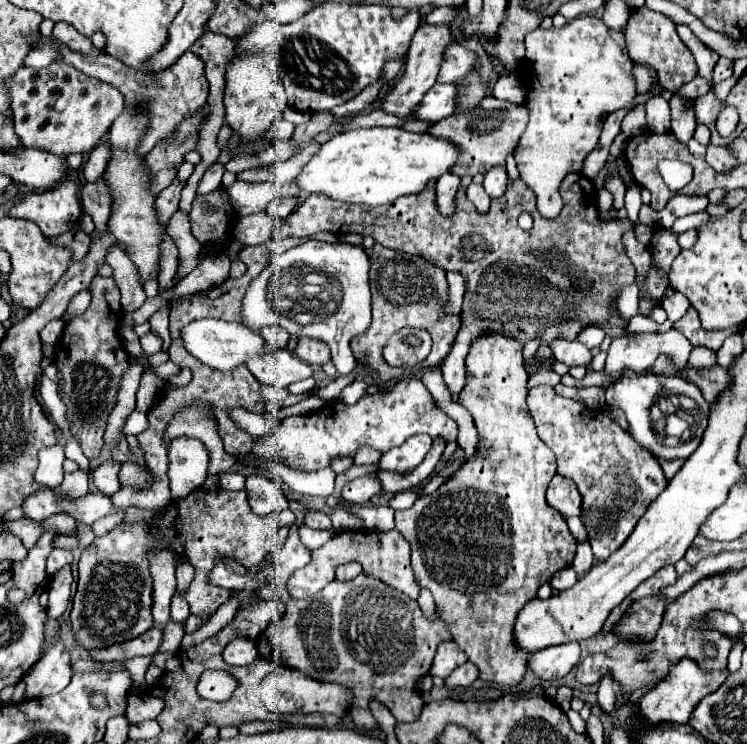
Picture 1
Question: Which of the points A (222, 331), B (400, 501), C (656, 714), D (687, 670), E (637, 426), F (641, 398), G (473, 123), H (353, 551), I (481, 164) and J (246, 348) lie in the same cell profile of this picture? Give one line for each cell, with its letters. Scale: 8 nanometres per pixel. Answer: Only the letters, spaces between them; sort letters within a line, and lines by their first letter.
A J
B
C D
E F
G I
H

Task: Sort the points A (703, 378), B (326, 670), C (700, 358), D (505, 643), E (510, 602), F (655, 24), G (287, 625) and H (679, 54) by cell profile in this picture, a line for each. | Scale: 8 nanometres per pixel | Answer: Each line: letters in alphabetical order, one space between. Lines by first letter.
A
B G
C
D E
F H

